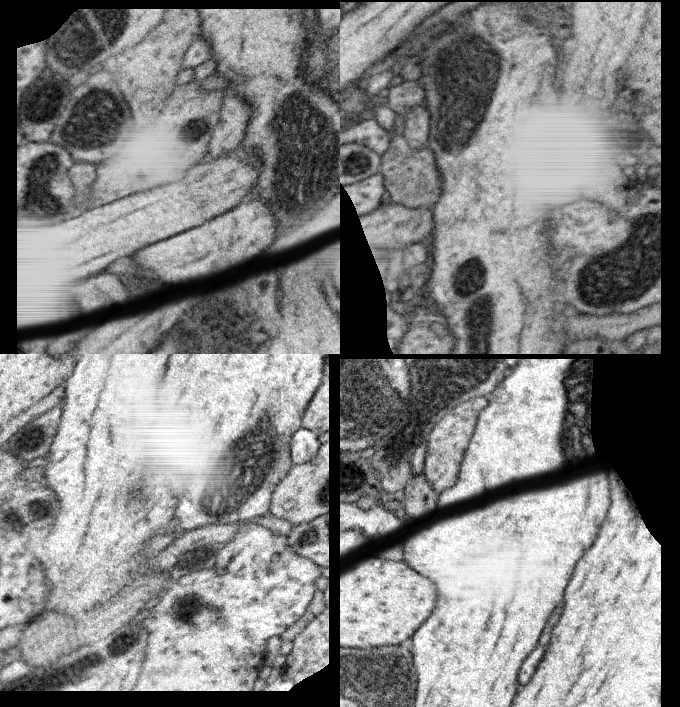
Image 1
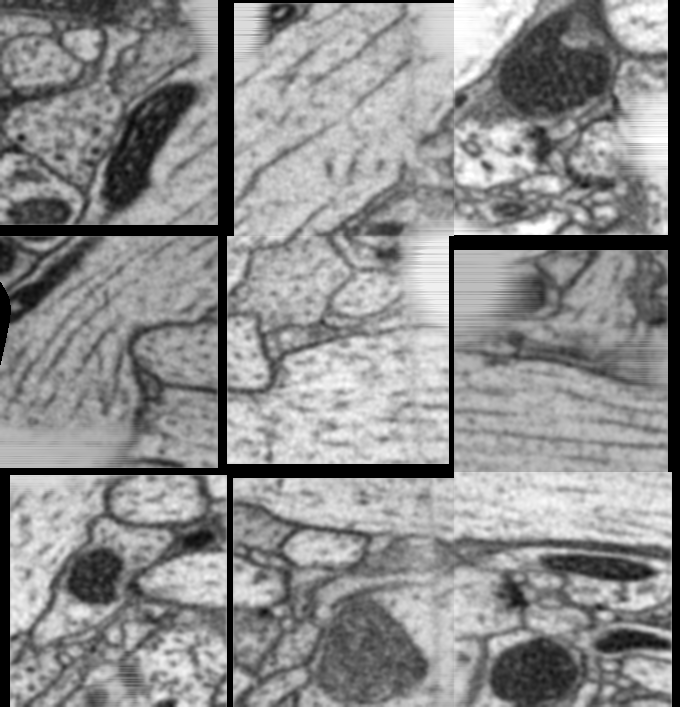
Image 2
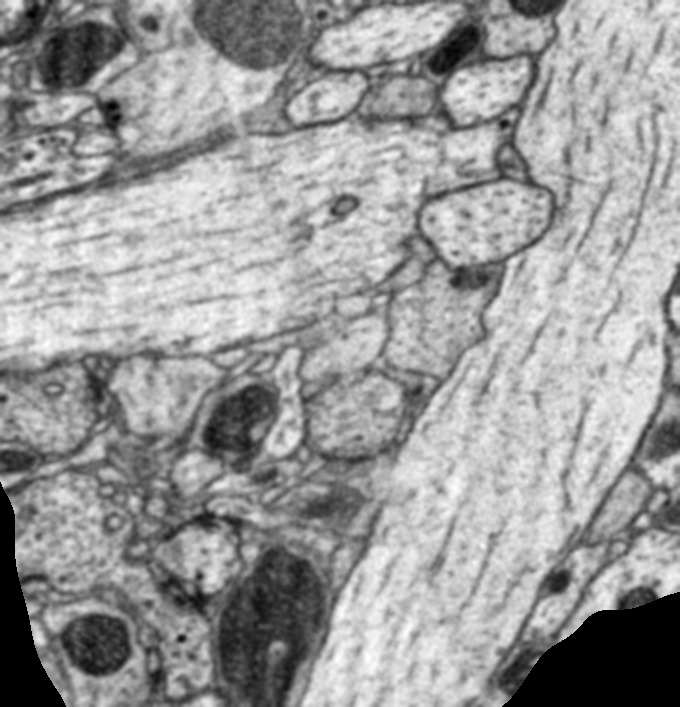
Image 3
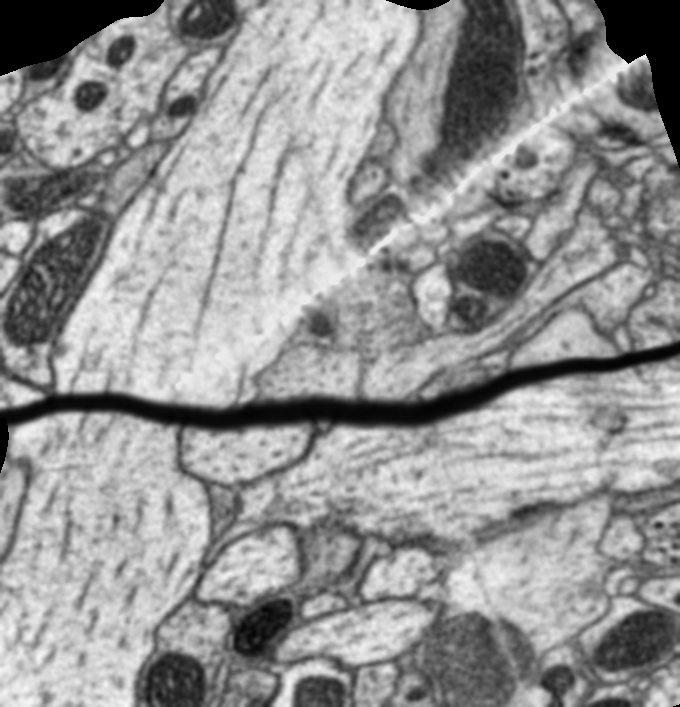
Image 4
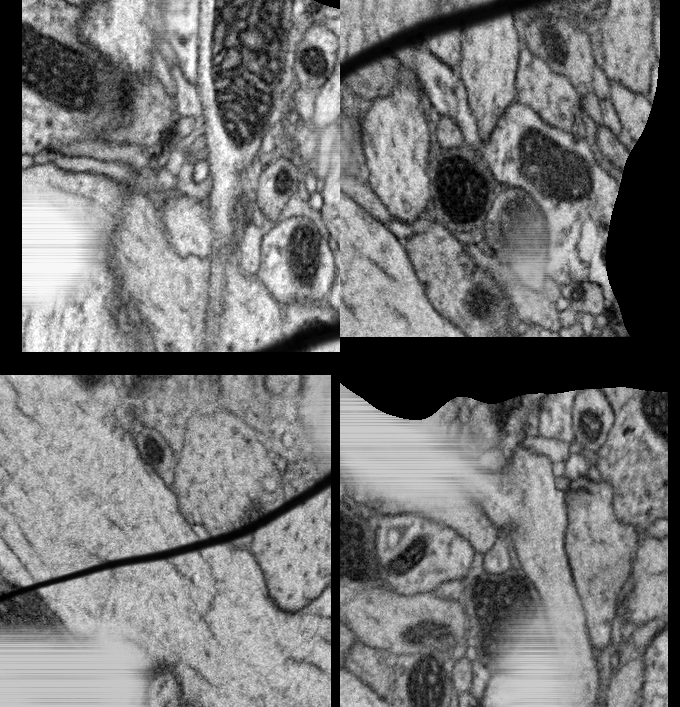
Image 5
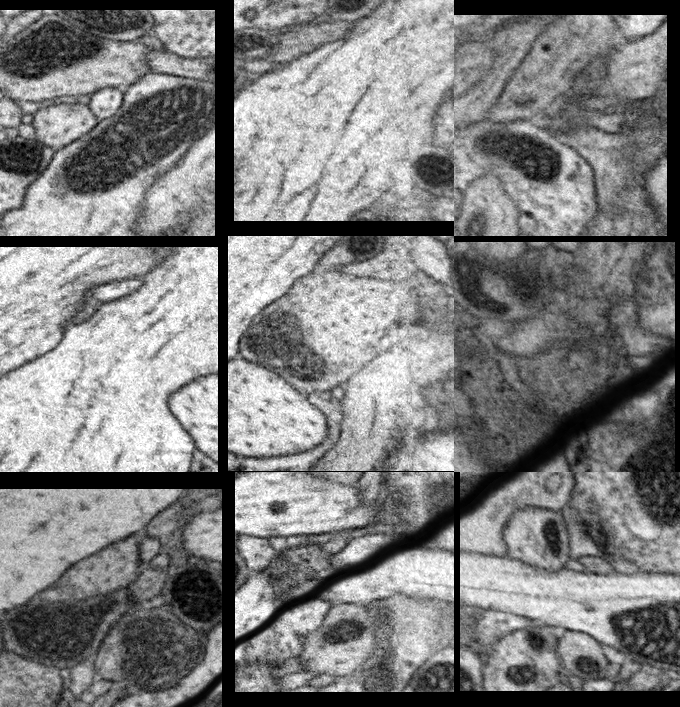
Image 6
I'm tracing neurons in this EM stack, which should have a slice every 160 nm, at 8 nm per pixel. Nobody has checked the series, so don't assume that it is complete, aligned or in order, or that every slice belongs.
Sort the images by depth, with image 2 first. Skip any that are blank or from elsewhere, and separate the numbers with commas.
2, 3, 4, 5, 6, 1

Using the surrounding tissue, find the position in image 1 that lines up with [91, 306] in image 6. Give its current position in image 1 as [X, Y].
[561, 631]

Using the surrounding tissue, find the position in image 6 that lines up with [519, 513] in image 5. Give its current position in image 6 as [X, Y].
[624, 301]

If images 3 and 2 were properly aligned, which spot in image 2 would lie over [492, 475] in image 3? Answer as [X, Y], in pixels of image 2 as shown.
[317, 129]

